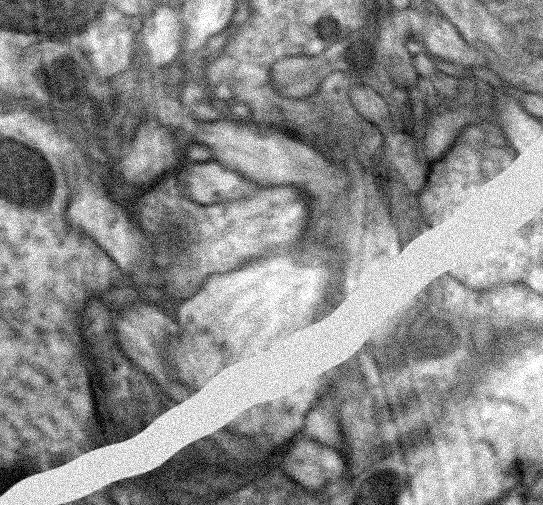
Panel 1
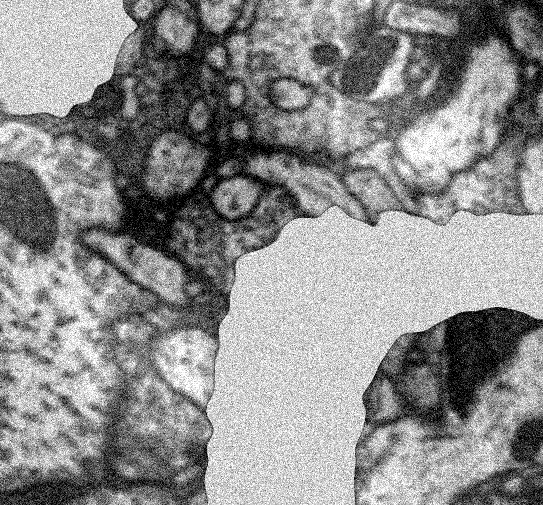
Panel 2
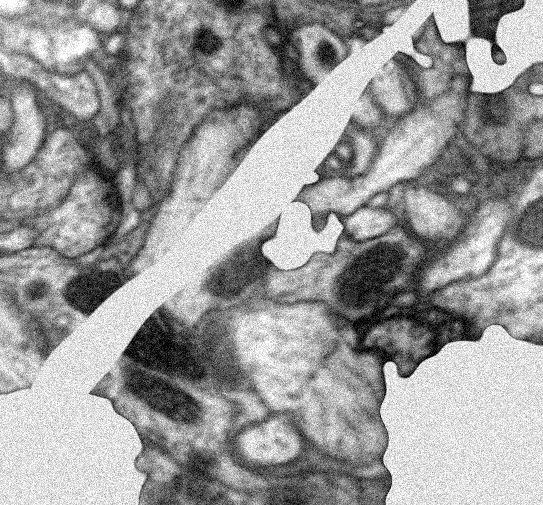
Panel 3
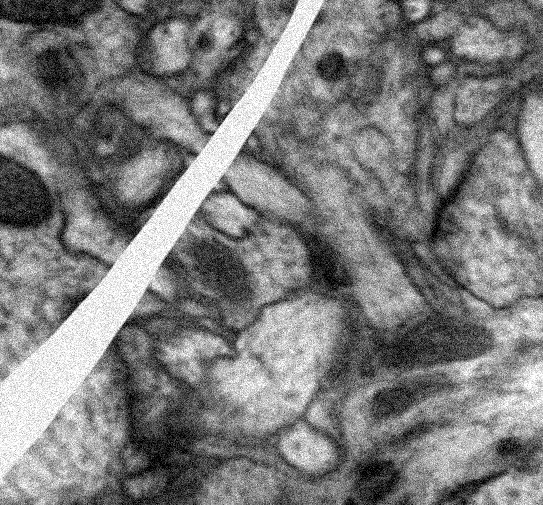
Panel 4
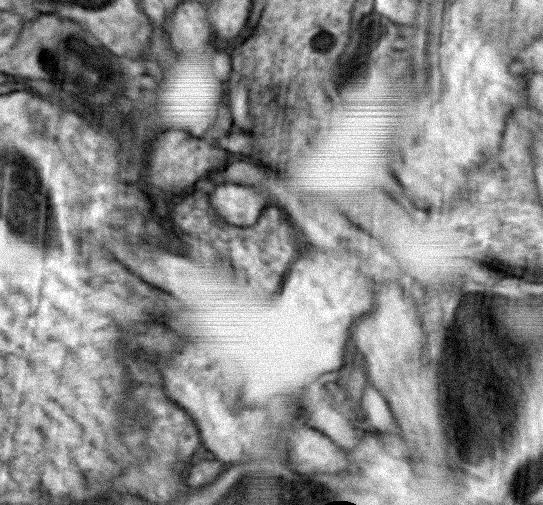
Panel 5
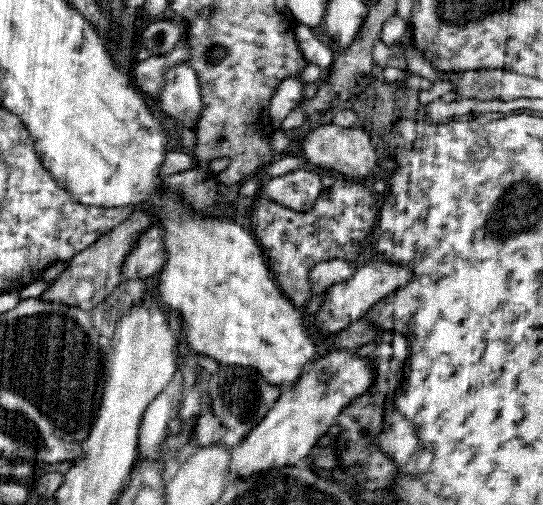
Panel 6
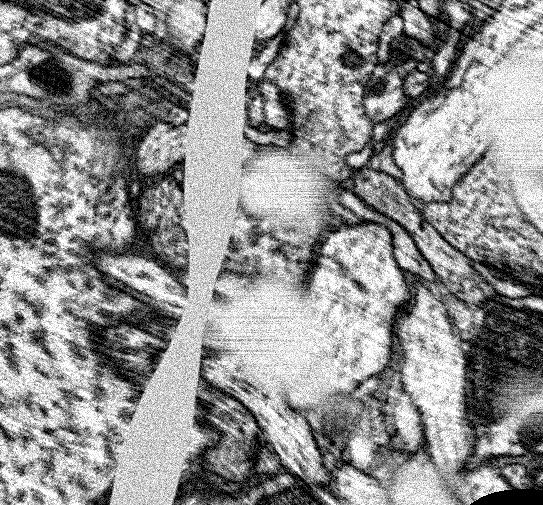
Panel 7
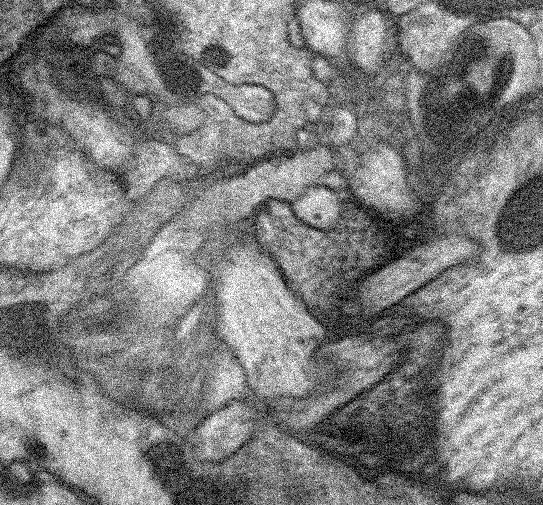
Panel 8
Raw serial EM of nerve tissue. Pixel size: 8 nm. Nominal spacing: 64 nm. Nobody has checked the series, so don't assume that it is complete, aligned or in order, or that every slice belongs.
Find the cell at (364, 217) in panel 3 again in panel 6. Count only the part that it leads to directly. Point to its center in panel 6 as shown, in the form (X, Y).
(296, 191)

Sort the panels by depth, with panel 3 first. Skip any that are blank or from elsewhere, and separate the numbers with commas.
3, 4, 1, 8, 2, 5, 7, 6

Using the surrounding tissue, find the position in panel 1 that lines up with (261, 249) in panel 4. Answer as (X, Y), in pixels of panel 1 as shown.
(230, 214)

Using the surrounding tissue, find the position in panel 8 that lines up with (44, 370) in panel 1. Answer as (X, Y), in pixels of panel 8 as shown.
(493, 379)

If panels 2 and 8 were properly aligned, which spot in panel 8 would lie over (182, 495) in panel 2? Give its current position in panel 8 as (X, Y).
(368, 477)

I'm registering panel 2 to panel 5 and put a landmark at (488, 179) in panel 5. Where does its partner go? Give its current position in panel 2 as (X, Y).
(473, 188)

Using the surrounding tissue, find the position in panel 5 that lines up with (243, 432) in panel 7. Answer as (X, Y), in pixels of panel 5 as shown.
(179, 449)

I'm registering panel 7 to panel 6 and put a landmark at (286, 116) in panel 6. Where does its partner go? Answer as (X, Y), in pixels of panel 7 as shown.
(286, 117)

